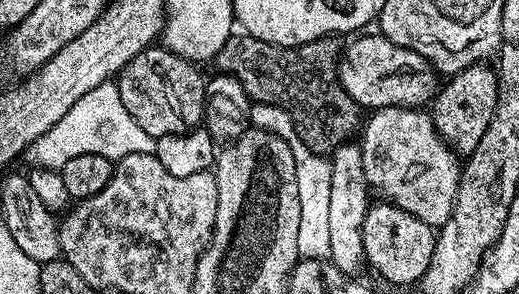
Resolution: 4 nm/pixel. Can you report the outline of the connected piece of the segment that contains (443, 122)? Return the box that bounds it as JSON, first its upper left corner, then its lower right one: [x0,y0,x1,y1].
[432,61,498,157]

